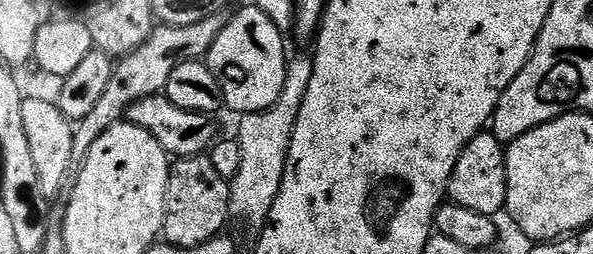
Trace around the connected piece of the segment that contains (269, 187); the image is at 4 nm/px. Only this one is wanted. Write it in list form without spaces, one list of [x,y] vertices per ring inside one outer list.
[[[310,55],[290,57],[287,73],[285,74],[285,86],[281,86],[281,98],[273,102],[260,112],[249,112],[242,117],[239,124],[237,139],[241,150],[241,166],[237,166],[237,174],[230,180],[231,186],[231,210],[230,215],[235,216],[243,224],[256,224],[262,226],[267,222],[267,215],[277,198],[277,190],[281,190],[281,178],[287,161],[287,151],[291,145],[291,135],[297,122],[297,114],[301,110],[301,102],[305,98],[305,90],[309,90],[309,78],[313,78],[313,59]]]

